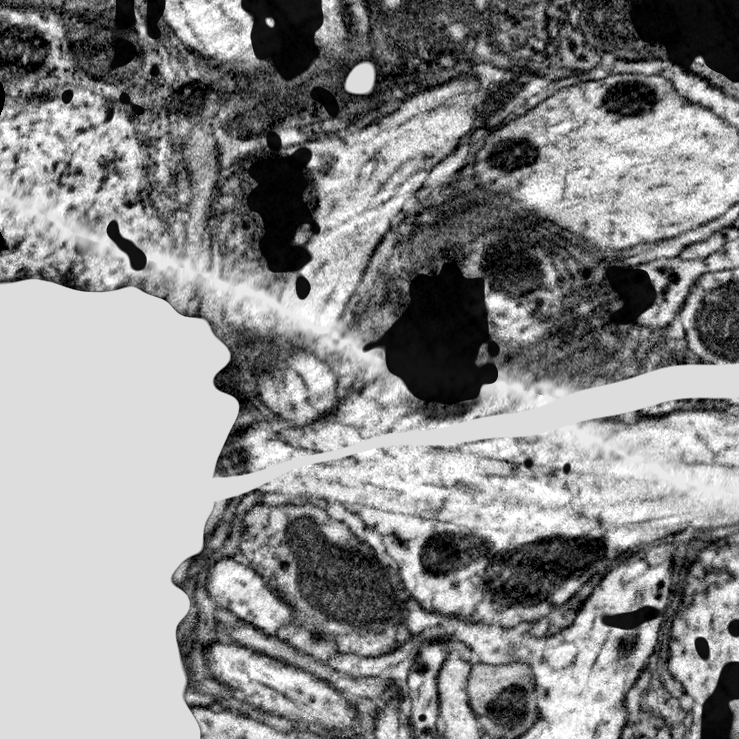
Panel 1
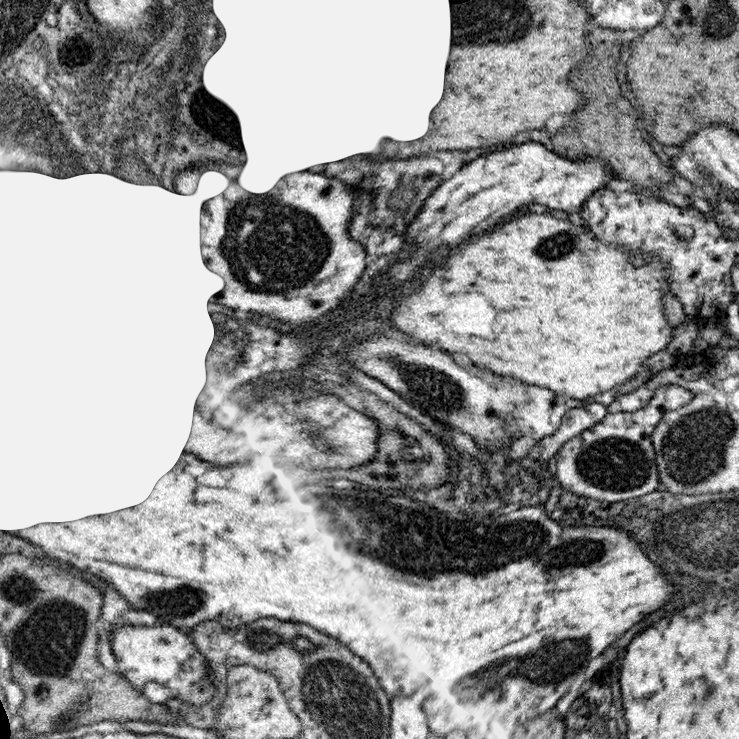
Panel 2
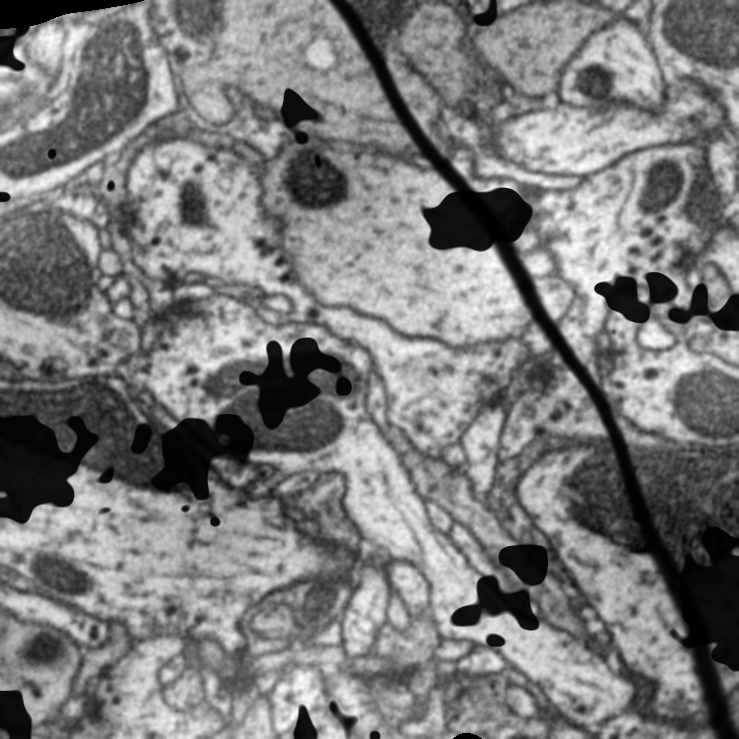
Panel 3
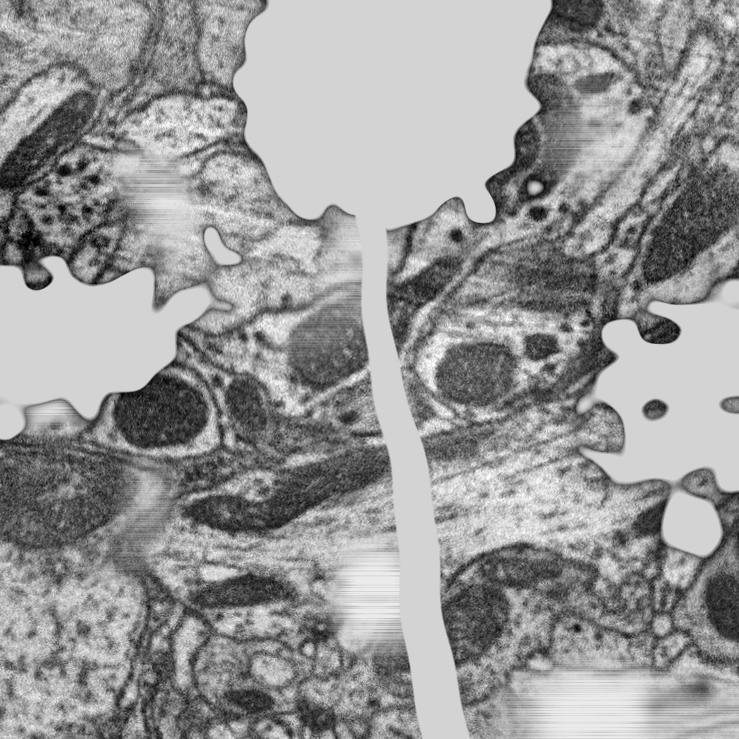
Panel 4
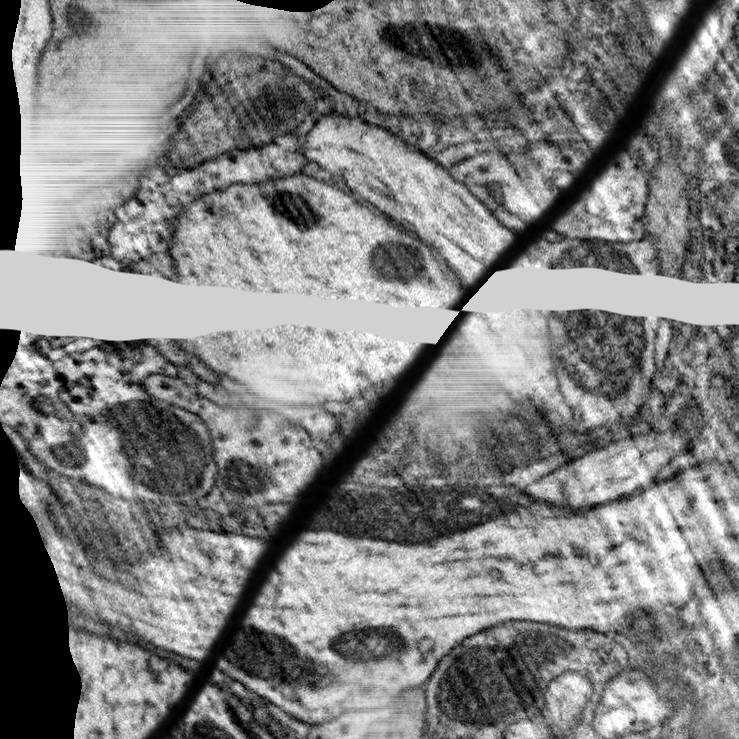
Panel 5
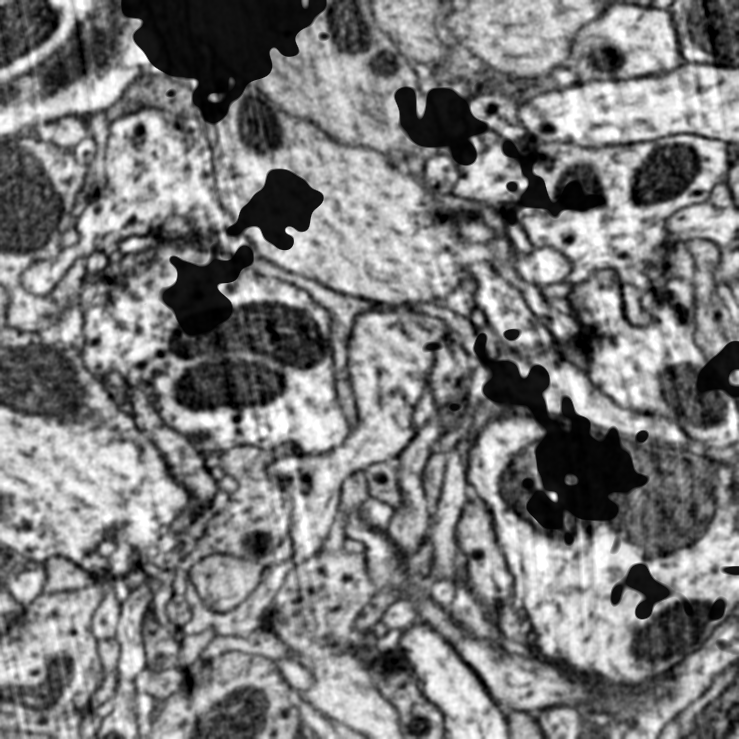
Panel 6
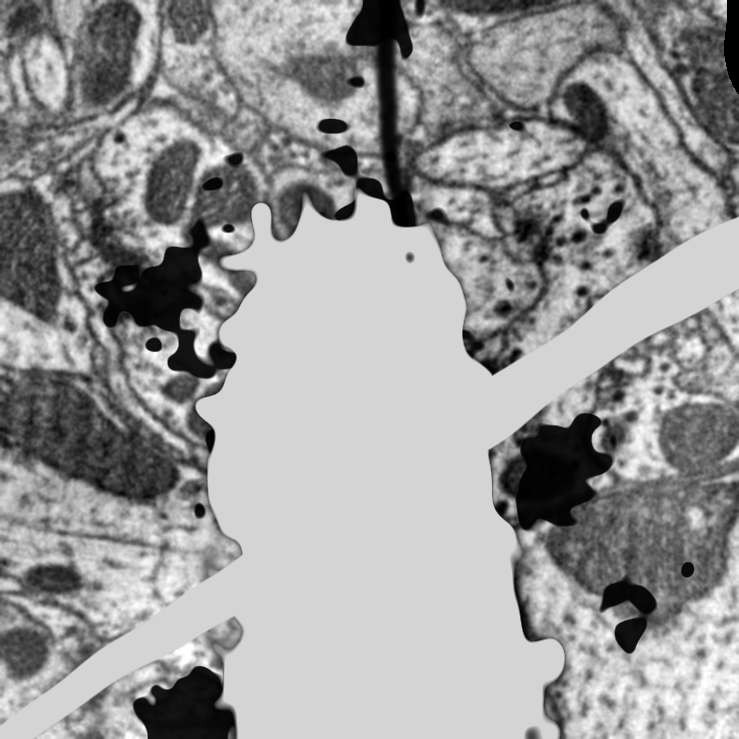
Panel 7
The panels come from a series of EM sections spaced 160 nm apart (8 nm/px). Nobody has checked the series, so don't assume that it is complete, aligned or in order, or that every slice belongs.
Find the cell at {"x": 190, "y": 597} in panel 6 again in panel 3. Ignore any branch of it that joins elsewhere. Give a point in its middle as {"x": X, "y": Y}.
{"x": 295, "y": 695}

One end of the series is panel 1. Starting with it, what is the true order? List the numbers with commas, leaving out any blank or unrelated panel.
1, 5, 2, 4, 7, 3, 6

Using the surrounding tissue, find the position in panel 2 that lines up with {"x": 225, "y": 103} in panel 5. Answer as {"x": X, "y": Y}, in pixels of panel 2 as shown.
{"x": 644, "y": 158}

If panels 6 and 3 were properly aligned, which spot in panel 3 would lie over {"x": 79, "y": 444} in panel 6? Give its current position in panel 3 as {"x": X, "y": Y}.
{"x": 131, "y": 492}

